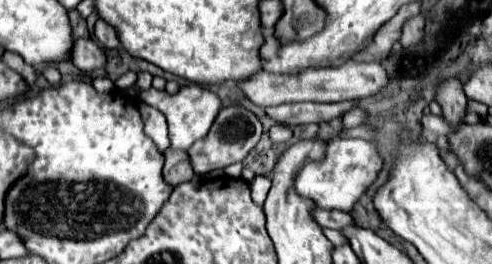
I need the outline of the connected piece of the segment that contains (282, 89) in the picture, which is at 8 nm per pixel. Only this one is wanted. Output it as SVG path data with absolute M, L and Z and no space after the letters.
M348 61L340 67L330 67L330 69L308 69L306 73L298 73L294 77L286 77L284 73L266 73L260 71L252 79L238 83L244 95L260 105L260 107L270 107L270 105L282 105L282 103L294 103L294 101L324 101L324 103L338 103L338 101L348 101L348 99L362 99L370 97L374 93L380 93L386 87L386 69L372 61Z

